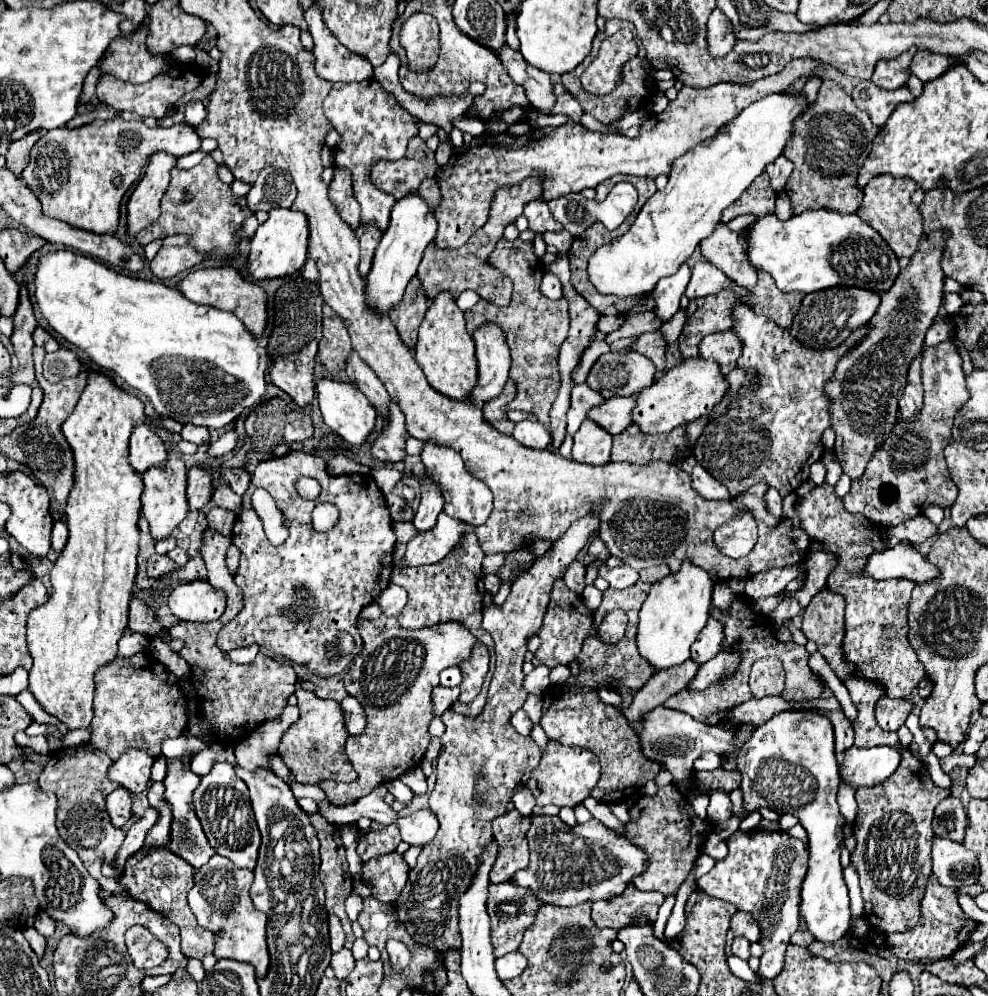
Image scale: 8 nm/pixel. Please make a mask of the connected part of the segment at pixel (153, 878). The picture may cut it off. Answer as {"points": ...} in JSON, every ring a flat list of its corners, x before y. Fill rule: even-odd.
{"points":[[142,848,126,862,126,872,120,878,120,886,134,900,144,902,148,908,162,910,162,916,166,916,170,922,174,922,180,928,184,956,202,960,204,954,210,954,214,950,214,936,210,930,198,926,186,900,190,888,194,886,194,872,196,870,186,860,172,854,168,848,150,848,150,850]]}

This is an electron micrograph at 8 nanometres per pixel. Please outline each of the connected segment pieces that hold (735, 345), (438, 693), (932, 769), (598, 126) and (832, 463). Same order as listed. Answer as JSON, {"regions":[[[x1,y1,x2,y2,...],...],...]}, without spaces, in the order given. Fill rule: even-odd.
{"regions":[[[732,330,710,334,700,342,700,356,718,360,724,374,736,368,736,360,740,358,740,352,742,352,742,342]],[[438,686,434,688,432,694,432,704,434,704,434,714,440,716,444,710,448,710,460,696,460,688,446,688,446,686]],[[932,750,925,757,924,763,929,764,927,765,927,770,930,774,931,780,936,786,941,788,949,788,951,786,951,779,942,770,939,759,935,756]],[[584,113,581,117,581,124,588,130,591,131,599,131,603,133,610,133,606,132,606,126,601,124,596,118,594,118,592,115]],[[826,452,824,456,822,456,822,462,826,464,826,484,836,484,838,480,840,480,840,474,842,474,842,468,840,468,840,464,832,458,832,454,830,452]]]}

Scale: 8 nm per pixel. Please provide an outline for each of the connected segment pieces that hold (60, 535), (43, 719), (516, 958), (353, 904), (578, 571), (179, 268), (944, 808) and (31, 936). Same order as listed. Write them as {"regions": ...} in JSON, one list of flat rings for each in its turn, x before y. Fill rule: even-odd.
{"regions":[[[54,522,54,530,52,530,52,550,60,552,66,544,66,538,68,538,68,528,64,522]],[[26,689,19,695,16,695,16,699,19,700,20,704,22,704,25,710,32,716,34,721,38,723,54,724,62,734,68,732,62,722,58,722,57,718,50,716,42,709,29,690]],[[510,952,510,954,504,954,502,958,496,960,496,972,500,976,500,980,510,980,510,978,516,978,524,972,526,968,526,958,522,952]],[[352,892,345,901,345,909,349,919,355,922,363,909,363,899]],[[574,560,574,562,566,568,562,580,566,582,566,586,568,586,570,590,582,592,582,590,586,588,584,576,586,576,586,562,584,562,584,560]],[[170,246,170,248,158,250,154,260,150,262,150,268,158,280,166,280,180,272,200,266,204,262,204,258,206,256,202,252,196,252,196,248,192,248,192,246,182,246,182,248]],[[948,796,946,800,942,800,936,806,934,812,934,834,940,838,950,838,954,842,962,842,964,840,964,832,966,832,968,820,966,820,966,810,960,802,960,798]],[[24,926,22,934,26,936,28,944,32,946,32,950,38,954,38,958,44,958,44,950,46,950,46,938,42,934,36,932,34,926]]]}

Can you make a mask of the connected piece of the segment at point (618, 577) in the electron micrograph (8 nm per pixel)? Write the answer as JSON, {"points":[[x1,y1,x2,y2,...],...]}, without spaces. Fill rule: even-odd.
{"points":[[606,564,600,568,600,576,606,578,610,582,610,586,614,588,626,588,638,582,640,574,634,568,628,566,618,566,618,568,608,568]]}

